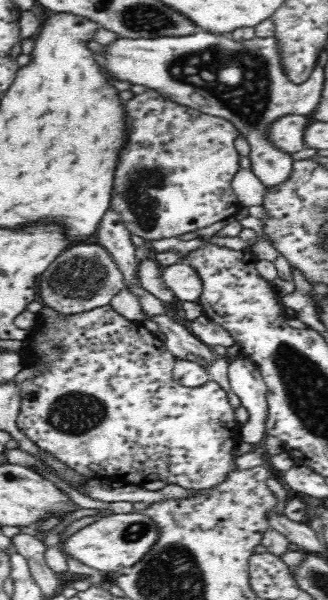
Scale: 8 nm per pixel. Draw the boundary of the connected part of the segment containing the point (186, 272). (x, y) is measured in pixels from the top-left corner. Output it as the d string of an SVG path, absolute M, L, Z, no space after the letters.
M177 262L160 268L160 276L180 301L198 302L203 294L203 277L187 262Z

